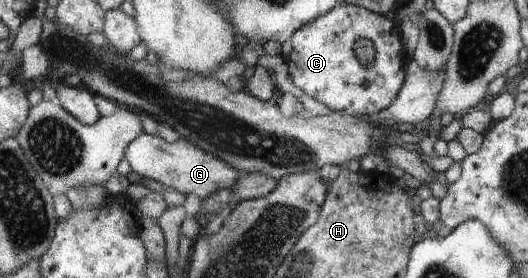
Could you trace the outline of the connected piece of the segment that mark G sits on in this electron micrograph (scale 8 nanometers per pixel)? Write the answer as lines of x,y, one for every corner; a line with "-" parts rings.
144,131
131,142
124,153
124,159
132,171
136,171
145,179
159,181
163,188
171,187
183,195
197,195
206,199
221,189
234,189
240,171
228,166
215,155
197,147
194,143
181,137
176,142
152,136

